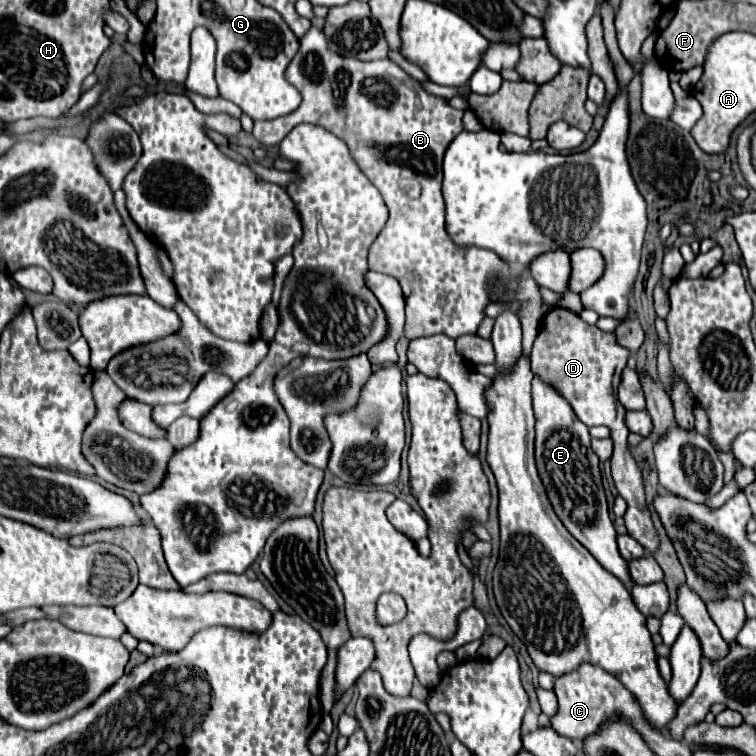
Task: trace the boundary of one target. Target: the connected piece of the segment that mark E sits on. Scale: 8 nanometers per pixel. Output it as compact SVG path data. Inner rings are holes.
M542 380L532 382L532 408L536 418L536 466L540 478L546 486L550 504L568 532L586 548L590 554L618 580L630 588L630 578L626 576L626 560L616 548L616 530L608 516L606 494L602 486L602 476L598 468L598 456L590 448L588 428L574 418L574 412L554 388L542 384Z

